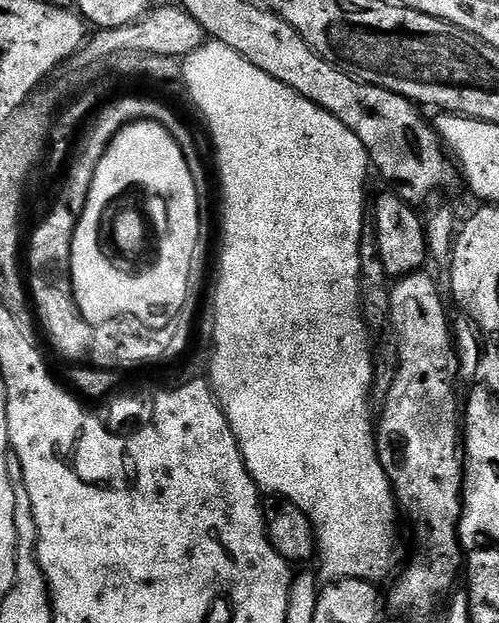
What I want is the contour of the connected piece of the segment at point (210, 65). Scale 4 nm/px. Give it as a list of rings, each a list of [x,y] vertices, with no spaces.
[[[209,39],[201,48],[183,57],[182,84],[188,87],[189,98],[196,103],[197,110],[204,115],[204,120],[212,131],[212,144],[216,147],[216,160],[220,163],[220,188],[224,191],[224,241],[220,244],[220,277],[216,280],[214,336],[210,348],[212,356],[210,355],[210,363],[206,368],[207,383],[228,420],[246,470],[251,474],[257,488],[261,493],[294,502],[294,506],[298,506],[308,515],[316,534],[318,560],[320,556],[319,575],[328,582],[387,581],[393,575],[392,563],[396,560],[395,520],[398,517],[398,505],[390,478],[376,453],[374,422],[368,414],[374,356],[368,353],[370,332],[359,306],[359,242],[366,225],[364,183],[368,180],[368,172],[370,173],[366,146],[362,146],[362,142],[358,142],[358,134],[342,126],[342,122],[338,122],[334,114],[302,98],[302,94],[294,94],[290,86],[282,86],[278,78],[270,78],[266,70],[258,70],[258,66],[246,62],[246,58],[238,54],[238,50],[230,50],[230,46],[217,40]]]

